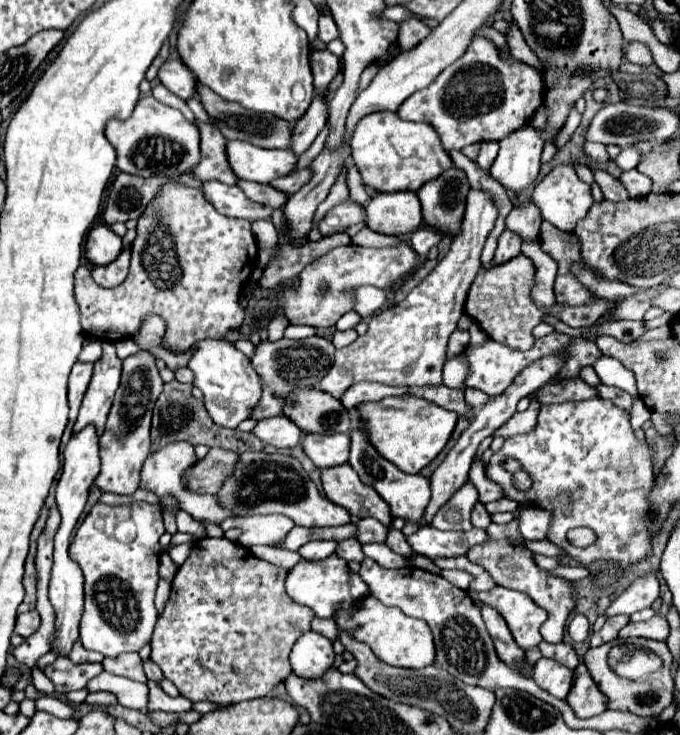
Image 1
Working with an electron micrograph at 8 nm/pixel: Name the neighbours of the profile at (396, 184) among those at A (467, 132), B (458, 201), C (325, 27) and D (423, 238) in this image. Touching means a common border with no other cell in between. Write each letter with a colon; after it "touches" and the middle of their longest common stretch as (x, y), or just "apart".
A: touches (427, 124)
B: touches (434, 178)
C: apart
D: apart

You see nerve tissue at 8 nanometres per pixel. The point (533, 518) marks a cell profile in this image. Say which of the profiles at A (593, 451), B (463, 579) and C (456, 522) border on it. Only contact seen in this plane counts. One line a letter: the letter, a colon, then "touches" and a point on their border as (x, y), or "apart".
A: touches (549, 514)
B: apart
C: apart

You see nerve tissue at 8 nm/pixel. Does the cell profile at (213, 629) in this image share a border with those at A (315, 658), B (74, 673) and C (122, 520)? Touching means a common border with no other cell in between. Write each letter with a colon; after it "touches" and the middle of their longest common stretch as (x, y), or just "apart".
A: touches (293, 645)
B: apart
C: touches (154, 627)

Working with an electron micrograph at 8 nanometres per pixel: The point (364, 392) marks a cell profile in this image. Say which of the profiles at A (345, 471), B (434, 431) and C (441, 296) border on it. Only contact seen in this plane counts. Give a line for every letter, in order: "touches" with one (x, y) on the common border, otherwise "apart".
A: apart
B: touches (379, 400)
C: touches (374, 381)

